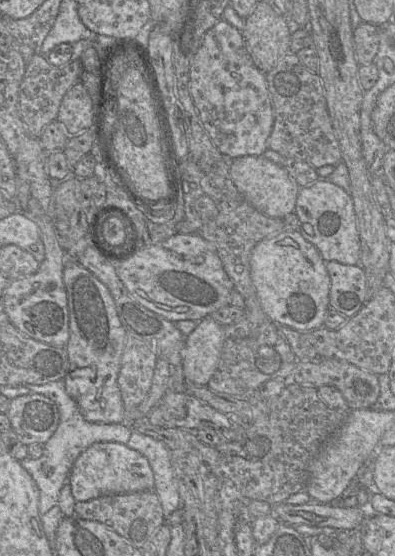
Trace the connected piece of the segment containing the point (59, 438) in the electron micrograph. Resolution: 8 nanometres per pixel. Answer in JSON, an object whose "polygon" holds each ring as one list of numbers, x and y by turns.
{"polygon":[[63,379,41,385,27,384,23,386,33,393,39,393,51,399,59,413,58,426,49,440,43,444,42,456,38,459,24,458,19,460,39,490,40,519,41,515,46,514,54,506,59,506,65,517,72,517,75,514,76,500,72,495,69,476,79,455,95,443,118,442,126,444,131,437,132,429,128,423,94,423,86,421,82,417,76,402,66,393]]}

